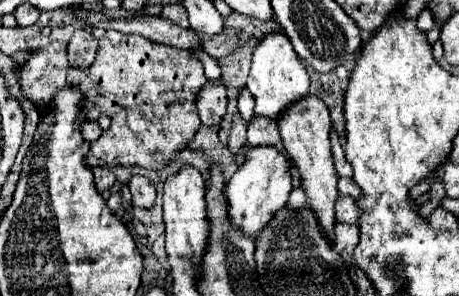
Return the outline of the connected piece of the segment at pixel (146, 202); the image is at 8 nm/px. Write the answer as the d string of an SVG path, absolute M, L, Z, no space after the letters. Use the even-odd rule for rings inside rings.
M134 176L130 180L130 192L132 192L132 204L140 208L152 208L156 204L156 186L152 180L144 176Z

